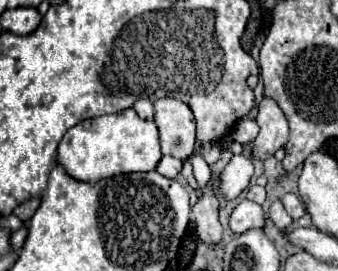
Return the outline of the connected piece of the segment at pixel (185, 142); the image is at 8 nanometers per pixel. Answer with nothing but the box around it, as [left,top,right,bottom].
[154,97,194,159]

